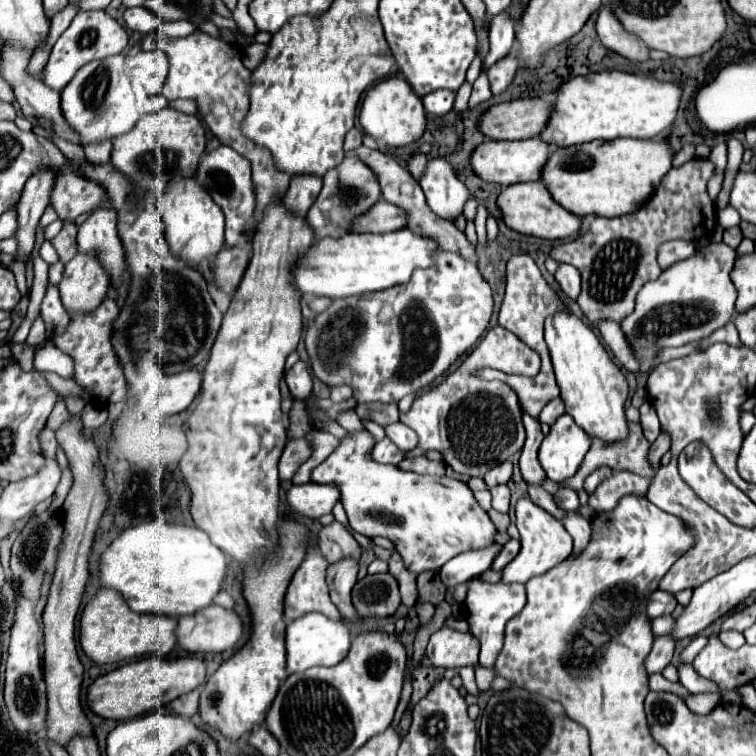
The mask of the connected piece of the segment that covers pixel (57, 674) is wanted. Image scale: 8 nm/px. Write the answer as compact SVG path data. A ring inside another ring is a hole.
M72 417L58 433L58 443L66 449L70 467L74 473L74 485L62 507L64 523L64 543L58 555L54 581L50 587L50 597L44 609L44 681L48 695L48 713L46 713L46 741L52 741L60 747L66 747L72 737L90 737L92 725L84 717L80 707L80 683L82 683L82 663L76 655L74 643L74 619L82 601L82 593L88 581L88 553L98 529L98 521L106 509L106 489L104 489L104 471L98 463L98 447L82 437L82 419Z

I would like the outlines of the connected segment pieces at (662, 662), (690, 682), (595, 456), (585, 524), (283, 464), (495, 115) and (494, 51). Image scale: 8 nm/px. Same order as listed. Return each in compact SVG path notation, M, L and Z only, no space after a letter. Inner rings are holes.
M668 635L656 637L654 647L646 659L646 671L648 673L660 673L672 661L674 647L676 647L676 641L672 641L672 637L668 637Z
M678 665L678 677L680 683L690 691L690 693L708 693L708 691L718 691L718 687L712 681L704 681L692 665Z
M630 423L630 435L626 441L616 443L600 443L592 439L592 447L586 453L580 469L568 481L558 483L558 487L570 487L574 491L582 489L584 479L598 467L608 465L612 471L630 471L644 477L654 477L656 467L648 461L650 443L642 435L642 427L638 423Z
M566 511L562 523L574 539L574 555L580 553L590 541L590 521L582 517L578 511Z
M300 437L300 439L292 439L286 443L284 447L284 453L280 457L280 479L286 481L286 479L292 479L294 473L298 471L298 467L312 455L312 443L308 443L306 437Z
M514 99L508 103L498 103L480 115L478 129L486 139L532 139L544 129L550 109L552 103L542 99Z
M504 11L496 17L492 17L492 23L490 23L490 53L486 57L484 69L488 69L498 59L506 57L512 51L512 45L514 45L514 21Z

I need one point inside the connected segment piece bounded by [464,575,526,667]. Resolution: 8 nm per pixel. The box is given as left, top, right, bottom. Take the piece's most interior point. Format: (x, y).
(490, 606)

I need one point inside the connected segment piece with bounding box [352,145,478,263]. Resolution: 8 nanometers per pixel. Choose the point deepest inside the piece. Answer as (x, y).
(399, 187)

